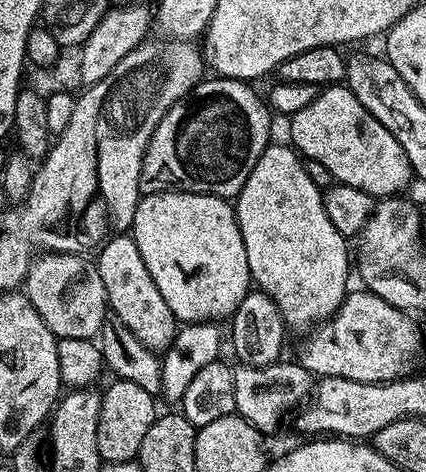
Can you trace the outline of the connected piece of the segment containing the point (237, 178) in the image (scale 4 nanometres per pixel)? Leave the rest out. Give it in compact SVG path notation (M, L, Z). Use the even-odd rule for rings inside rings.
M217 76L210 80L200 80L157 123L143 156L140 194L182 191L187 195L234 199L245 187L249 171L257 167L257 159L261 159L272 140L273 113L268 102L262 96L259 98L248 82Z

